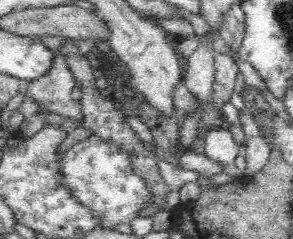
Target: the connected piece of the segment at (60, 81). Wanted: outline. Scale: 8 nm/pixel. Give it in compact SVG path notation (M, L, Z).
M54 52L54 64L52 70L40 79L25 85L26 96L34 100L40 107L40 110L46 110L46 113L58 114L64 118L77 118L72 120L74 124L80 124L84 118L80 102L76 103L72 99L72 88L75 86L75 80L69 71L59 52Z

